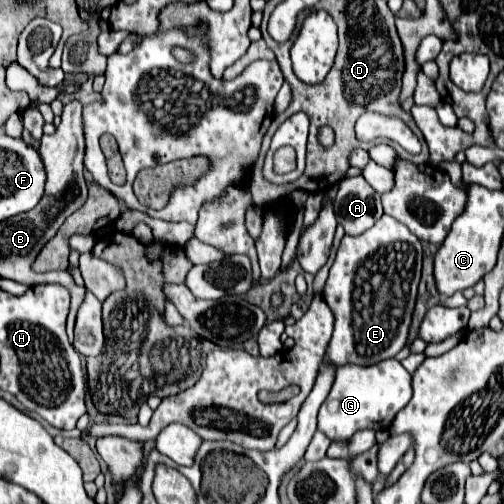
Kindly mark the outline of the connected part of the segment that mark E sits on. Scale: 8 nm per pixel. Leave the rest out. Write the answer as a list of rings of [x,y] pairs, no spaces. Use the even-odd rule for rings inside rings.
[[[382,216],[370,230],[360,236],[344,236],[330,276],[324,286],[324,300],[334,314],[334,334],[328,344],[326,358],[334,366],[360,364],[370,366],[384,358],[394,358],[408,340],[408,328],[414,312],[418,282],[422,270],[422,246],[410,230],[390,216]]]

